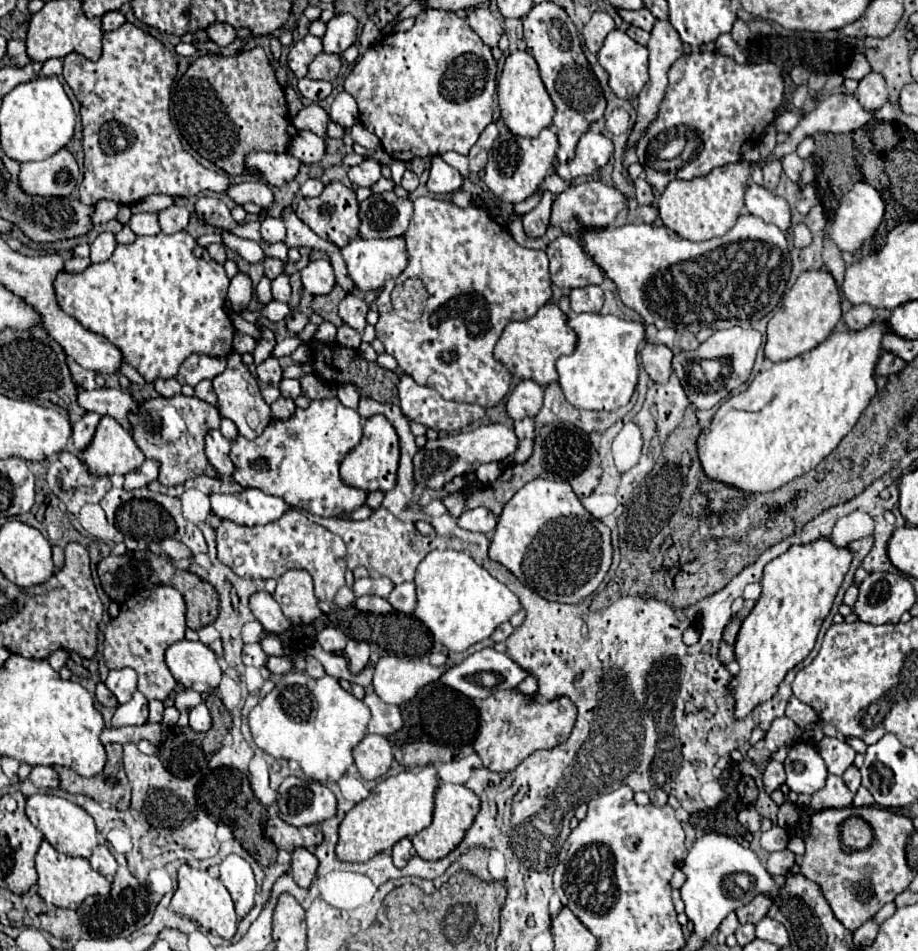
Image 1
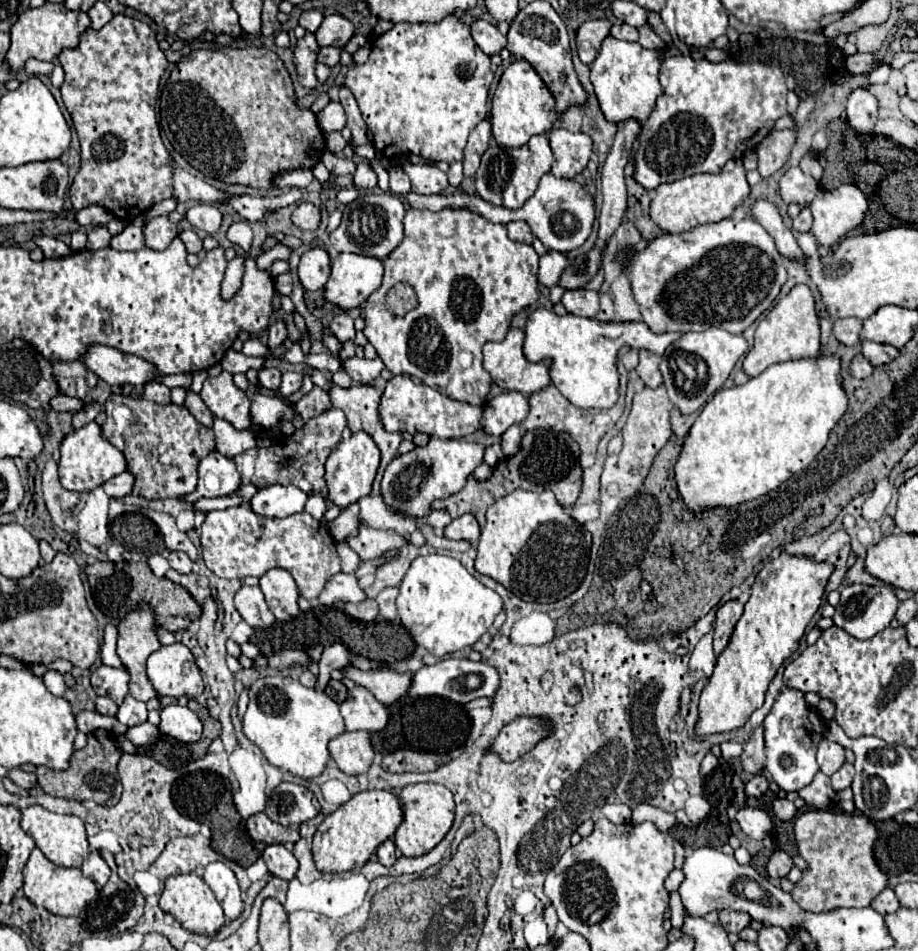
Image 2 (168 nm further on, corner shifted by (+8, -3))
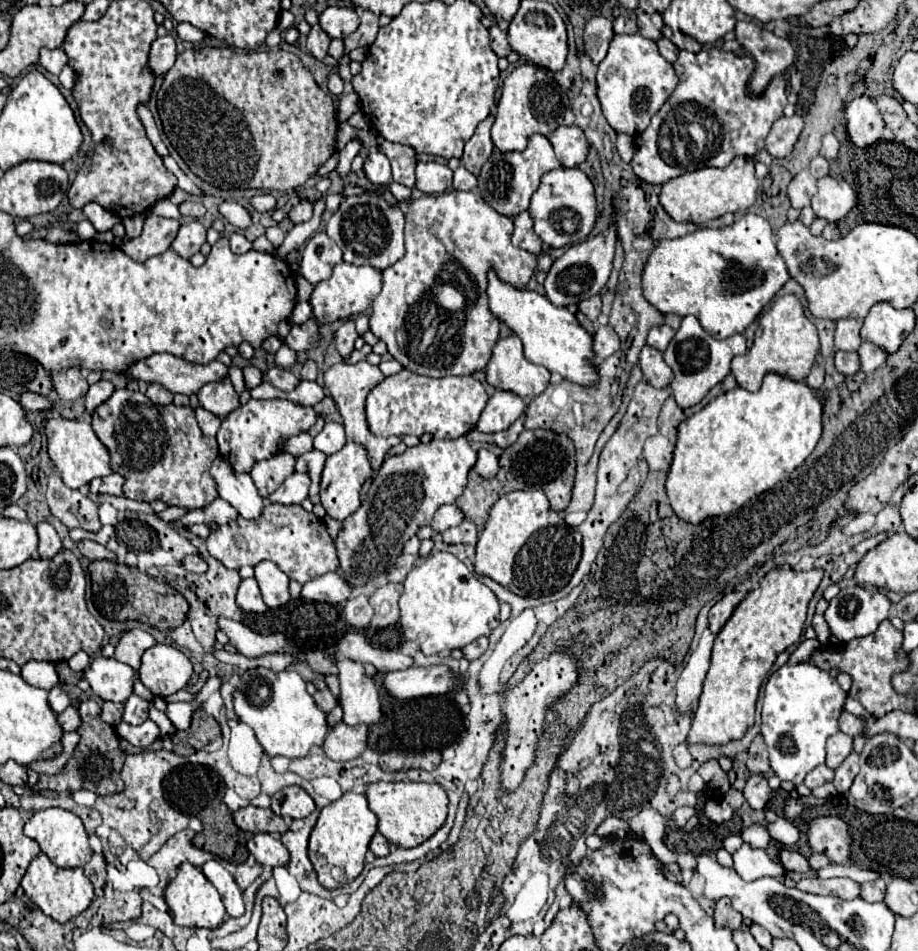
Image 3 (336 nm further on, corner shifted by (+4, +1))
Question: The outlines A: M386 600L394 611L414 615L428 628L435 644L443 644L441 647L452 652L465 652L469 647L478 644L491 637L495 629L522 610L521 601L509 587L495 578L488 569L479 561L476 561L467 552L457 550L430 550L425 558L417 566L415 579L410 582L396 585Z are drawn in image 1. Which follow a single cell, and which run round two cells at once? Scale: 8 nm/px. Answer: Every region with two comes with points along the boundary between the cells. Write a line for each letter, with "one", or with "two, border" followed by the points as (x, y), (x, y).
A: two, border (414, 581), (416, 598), (414, 614)

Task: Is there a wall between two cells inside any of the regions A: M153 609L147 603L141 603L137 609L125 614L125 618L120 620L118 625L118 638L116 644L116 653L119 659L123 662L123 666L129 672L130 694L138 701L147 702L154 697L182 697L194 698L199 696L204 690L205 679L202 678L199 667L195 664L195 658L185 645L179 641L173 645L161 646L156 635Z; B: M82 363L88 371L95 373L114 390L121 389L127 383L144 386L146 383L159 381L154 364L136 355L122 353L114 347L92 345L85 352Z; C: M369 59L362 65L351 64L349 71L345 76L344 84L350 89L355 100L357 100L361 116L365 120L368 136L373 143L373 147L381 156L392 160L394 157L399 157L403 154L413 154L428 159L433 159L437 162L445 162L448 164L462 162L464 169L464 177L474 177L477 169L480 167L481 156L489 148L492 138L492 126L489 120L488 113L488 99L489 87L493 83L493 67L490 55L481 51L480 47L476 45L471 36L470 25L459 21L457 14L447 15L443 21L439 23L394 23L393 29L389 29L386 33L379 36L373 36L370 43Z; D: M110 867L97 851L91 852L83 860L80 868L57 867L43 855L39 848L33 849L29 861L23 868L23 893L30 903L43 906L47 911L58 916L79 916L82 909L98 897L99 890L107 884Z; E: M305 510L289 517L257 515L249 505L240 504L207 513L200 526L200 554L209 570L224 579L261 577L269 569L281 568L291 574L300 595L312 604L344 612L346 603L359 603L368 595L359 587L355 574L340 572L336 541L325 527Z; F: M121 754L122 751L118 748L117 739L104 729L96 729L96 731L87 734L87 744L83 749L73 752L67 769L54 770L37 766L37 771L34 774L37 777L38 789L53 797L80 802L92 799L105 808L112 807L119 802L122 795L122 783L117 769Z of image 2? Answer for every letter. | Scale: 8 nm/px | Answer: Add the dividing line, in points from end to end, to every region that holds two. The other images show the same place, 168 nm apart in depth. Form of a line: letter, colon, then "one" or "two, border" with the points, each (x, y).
A: two, border (162, 646), (155, 650), (145, 661), (146, 676), (158, 696)
B: one
C: two, border (488, 118), (484, 118), (468, 134), (463, 148), (462, 161)
D: two, border (80, 868), (89, 879), (98, 890)
E: two, border (340, 572), (334, 574), (324, 584), (316, 596), (316, 600)
F: one

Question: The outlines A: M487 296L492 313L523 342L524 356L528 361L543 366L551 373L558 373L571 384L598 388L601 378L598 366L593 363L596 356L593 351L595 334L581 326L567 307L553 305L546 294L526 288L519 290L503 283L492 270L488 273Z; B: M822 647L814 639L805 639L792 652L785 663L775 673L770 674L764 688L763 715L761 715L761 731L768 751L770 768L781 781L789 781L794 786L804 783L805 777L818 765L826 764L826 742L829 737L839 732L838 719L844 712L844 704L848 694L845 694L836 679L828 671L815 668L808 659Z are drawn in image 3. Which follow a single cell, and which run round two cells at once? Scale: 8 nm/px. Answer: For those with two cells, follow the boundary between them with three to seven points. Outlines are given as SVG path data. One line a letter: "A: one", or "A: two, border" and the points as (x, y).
A: one
B: one

